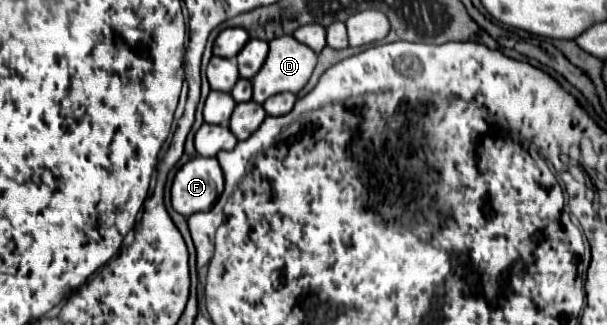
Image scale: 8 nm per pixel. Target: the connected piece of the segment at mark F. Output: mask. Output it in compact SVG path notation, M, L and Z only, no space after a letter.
M194 157L174 177L172 207L190 217L198 211L210 211L224 189L224 175L216 157Z

